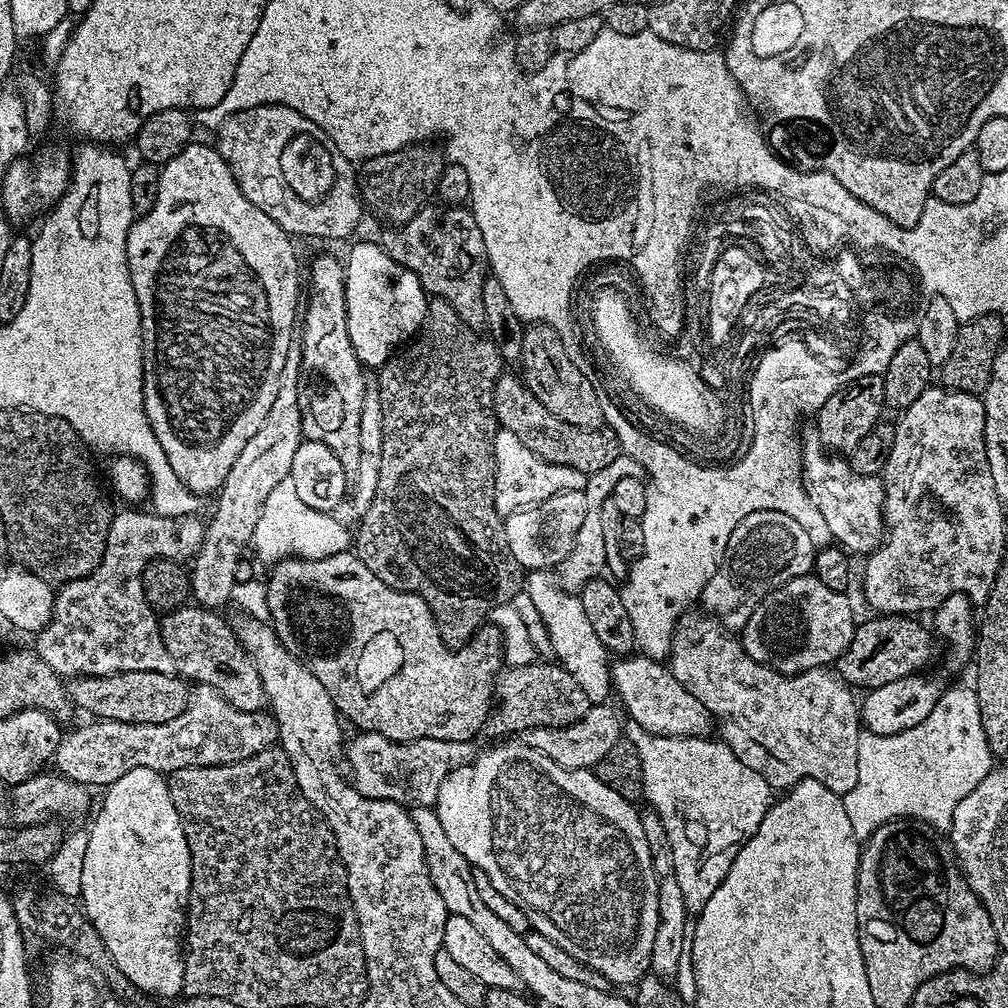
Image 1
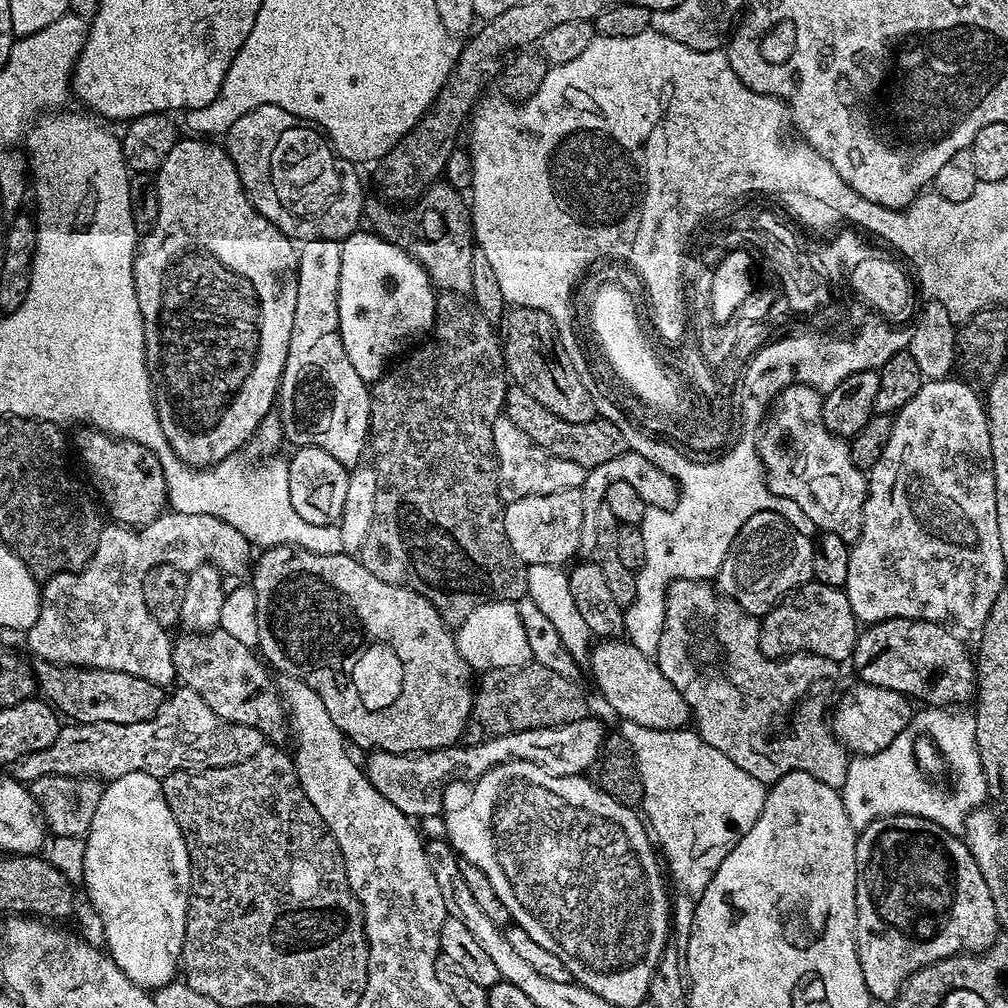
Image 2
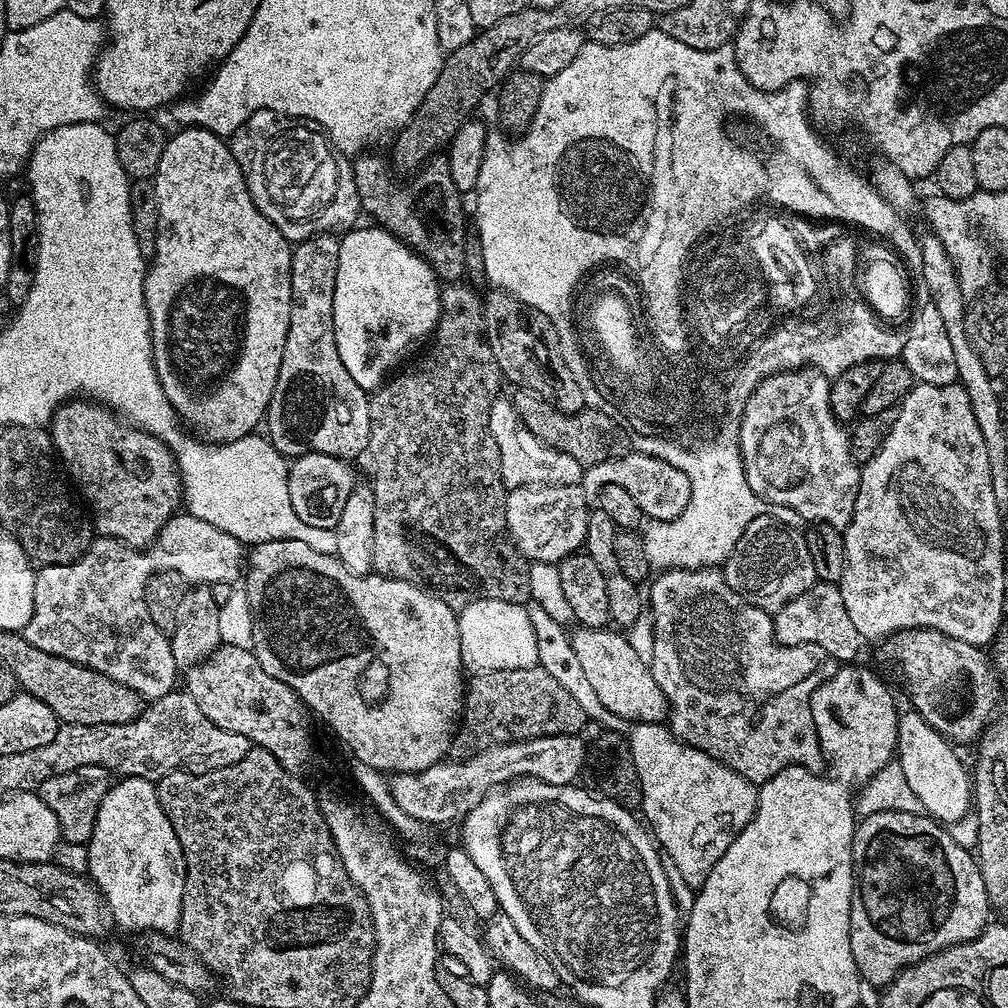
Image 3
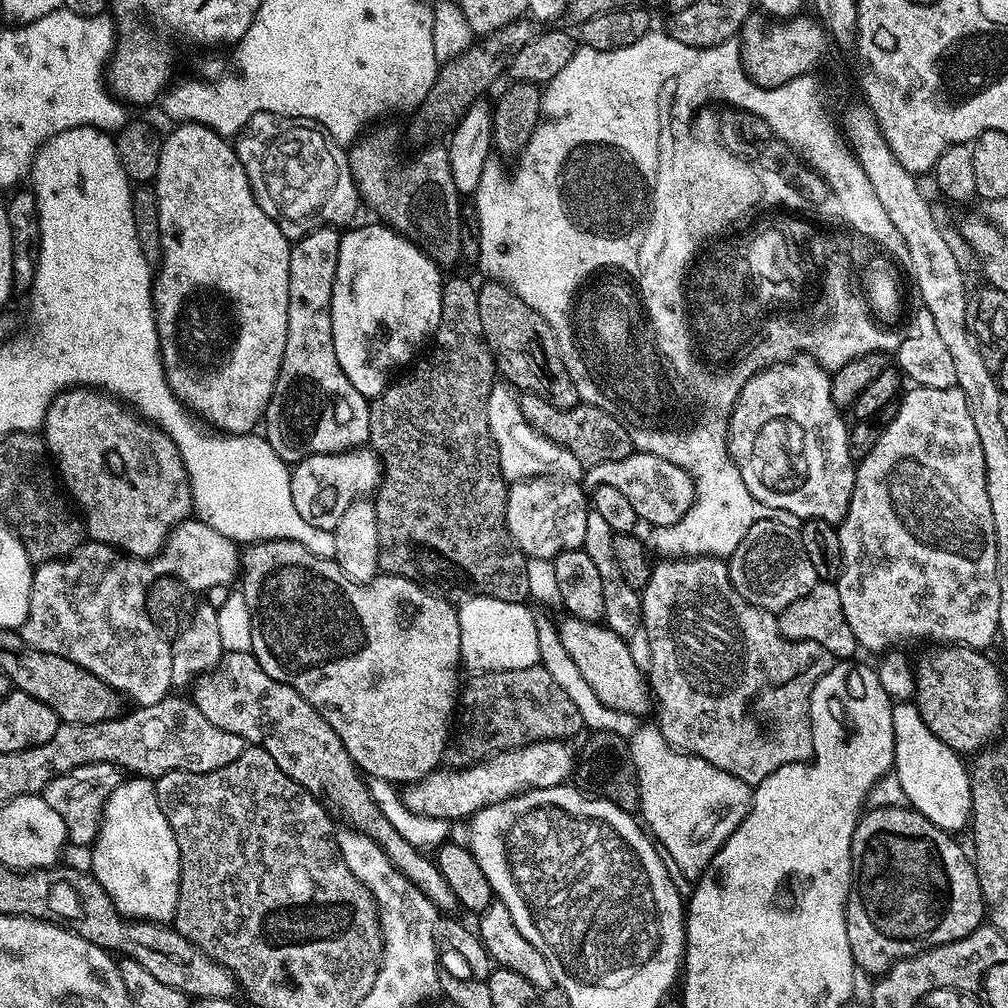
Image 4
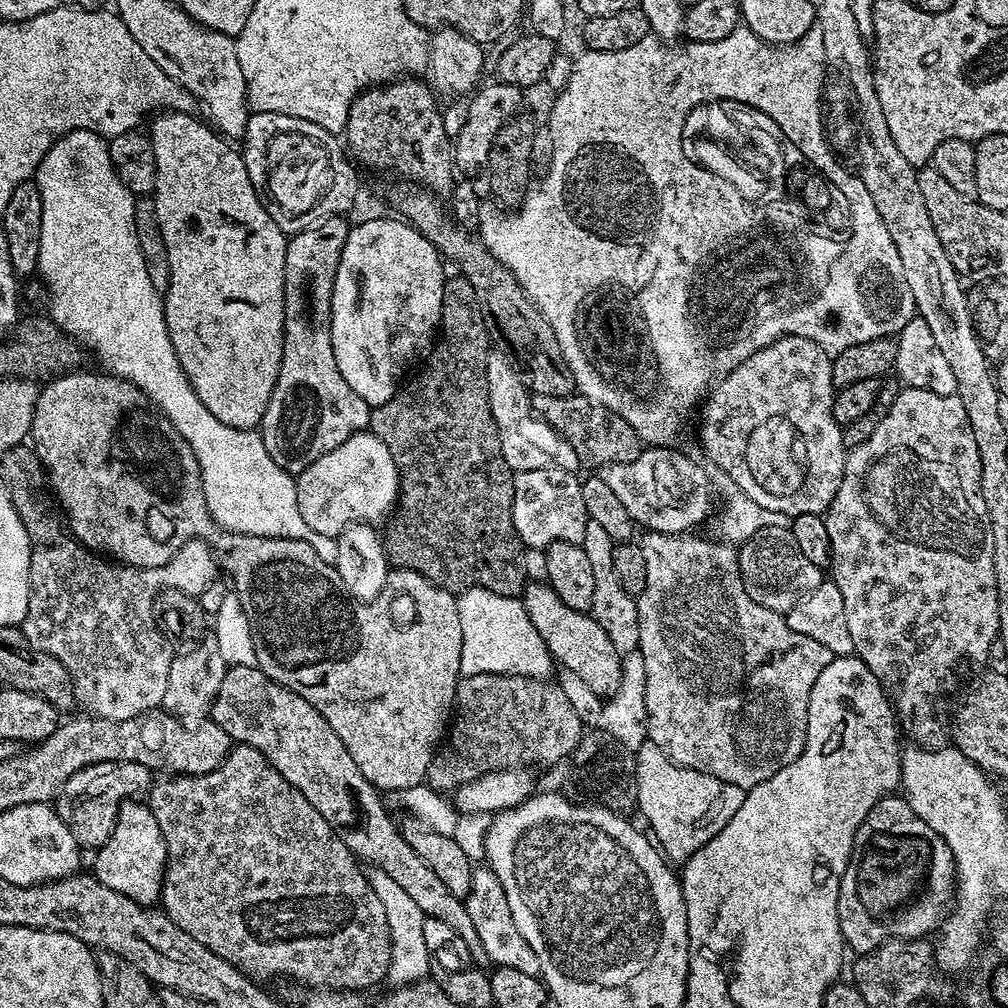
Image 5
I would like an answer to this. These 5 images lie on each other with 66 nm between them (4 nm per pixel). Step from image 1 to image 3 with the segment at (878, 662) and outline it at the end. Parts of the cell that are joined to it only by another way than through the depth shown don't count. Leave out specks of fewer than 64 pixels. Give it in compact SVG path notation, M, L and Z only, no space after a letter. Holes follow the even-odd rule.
M905 628L887 637L879 648L882 659L896 662L900 666L908 696L912 699L911 707L930 727L938 729L945 740L955 742L957 745L968 743L971 745L979 741L984 727L992 719L1002 699L995 671L987 653L979 645L950 638L949 635L933 628Z

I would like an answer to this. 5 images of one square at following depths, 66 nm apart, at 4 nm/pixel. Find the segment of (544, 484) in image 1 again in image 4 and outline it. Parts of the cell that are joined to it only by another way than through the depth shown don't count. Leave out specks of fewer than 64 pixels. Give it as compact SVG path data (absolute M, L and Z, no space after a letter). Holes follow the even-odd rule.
M507 382L492 385L490 398L486 402L486 414L490 418L490 434L496 443L500 469L505 480L515 482L535 476L558 476L561 480L583 481L586 471L584 465L570 454L561 444L546 438L537 428L526 422L517 389Z

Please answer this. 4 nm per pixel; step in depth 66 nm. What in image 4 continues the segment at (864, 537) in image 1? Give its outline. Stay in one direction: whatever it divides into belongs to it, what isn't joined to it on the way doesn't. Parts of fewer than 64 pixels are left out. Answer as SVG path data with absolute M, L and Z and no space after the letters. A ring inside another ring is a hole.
M807 354L777 360L775 364L752 373L728 415L726 441L728 457L734 466L738 466L746 490L750 490L758 502L780 514L800 516L801 521L825 520L839 525L854 490L856 464L848 449L849 425L844 425L841 409L837 408L834 398L830 398L831 381L831 375Z

